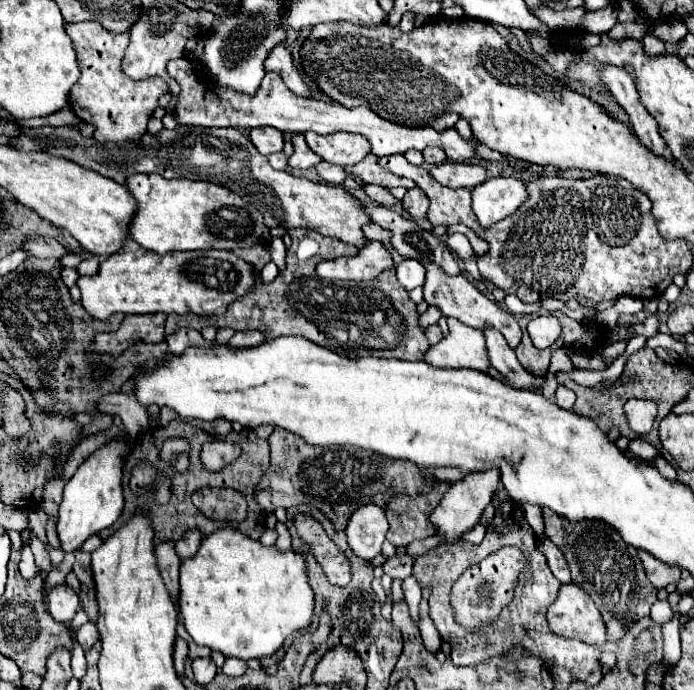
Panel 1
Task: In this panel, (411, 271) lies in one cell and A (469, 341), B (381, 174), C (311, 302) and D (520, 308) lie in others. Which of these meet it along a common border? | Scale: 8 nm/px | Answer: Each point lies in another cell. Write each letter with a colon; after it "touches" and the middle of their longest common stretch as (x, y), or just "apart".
A: apart
B: apart
C: touches (398, 281)
D: apart

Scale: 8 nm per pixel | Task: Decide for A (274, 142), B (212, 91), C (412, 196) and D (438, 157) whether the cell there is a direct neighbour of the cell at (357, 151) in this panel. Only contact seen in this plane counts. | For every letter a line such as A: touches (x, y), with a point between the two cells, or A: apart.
A: apart
B: touches (343, 131)
C: apart
D: apart

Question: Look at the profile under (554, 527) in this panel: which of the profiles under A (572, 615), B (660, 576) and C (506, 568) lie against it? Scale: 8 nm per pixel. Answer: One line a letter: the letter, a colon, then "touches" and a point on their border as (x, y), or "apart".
A: touches (595, 605)
B: touches (645, 572)
C: apart

